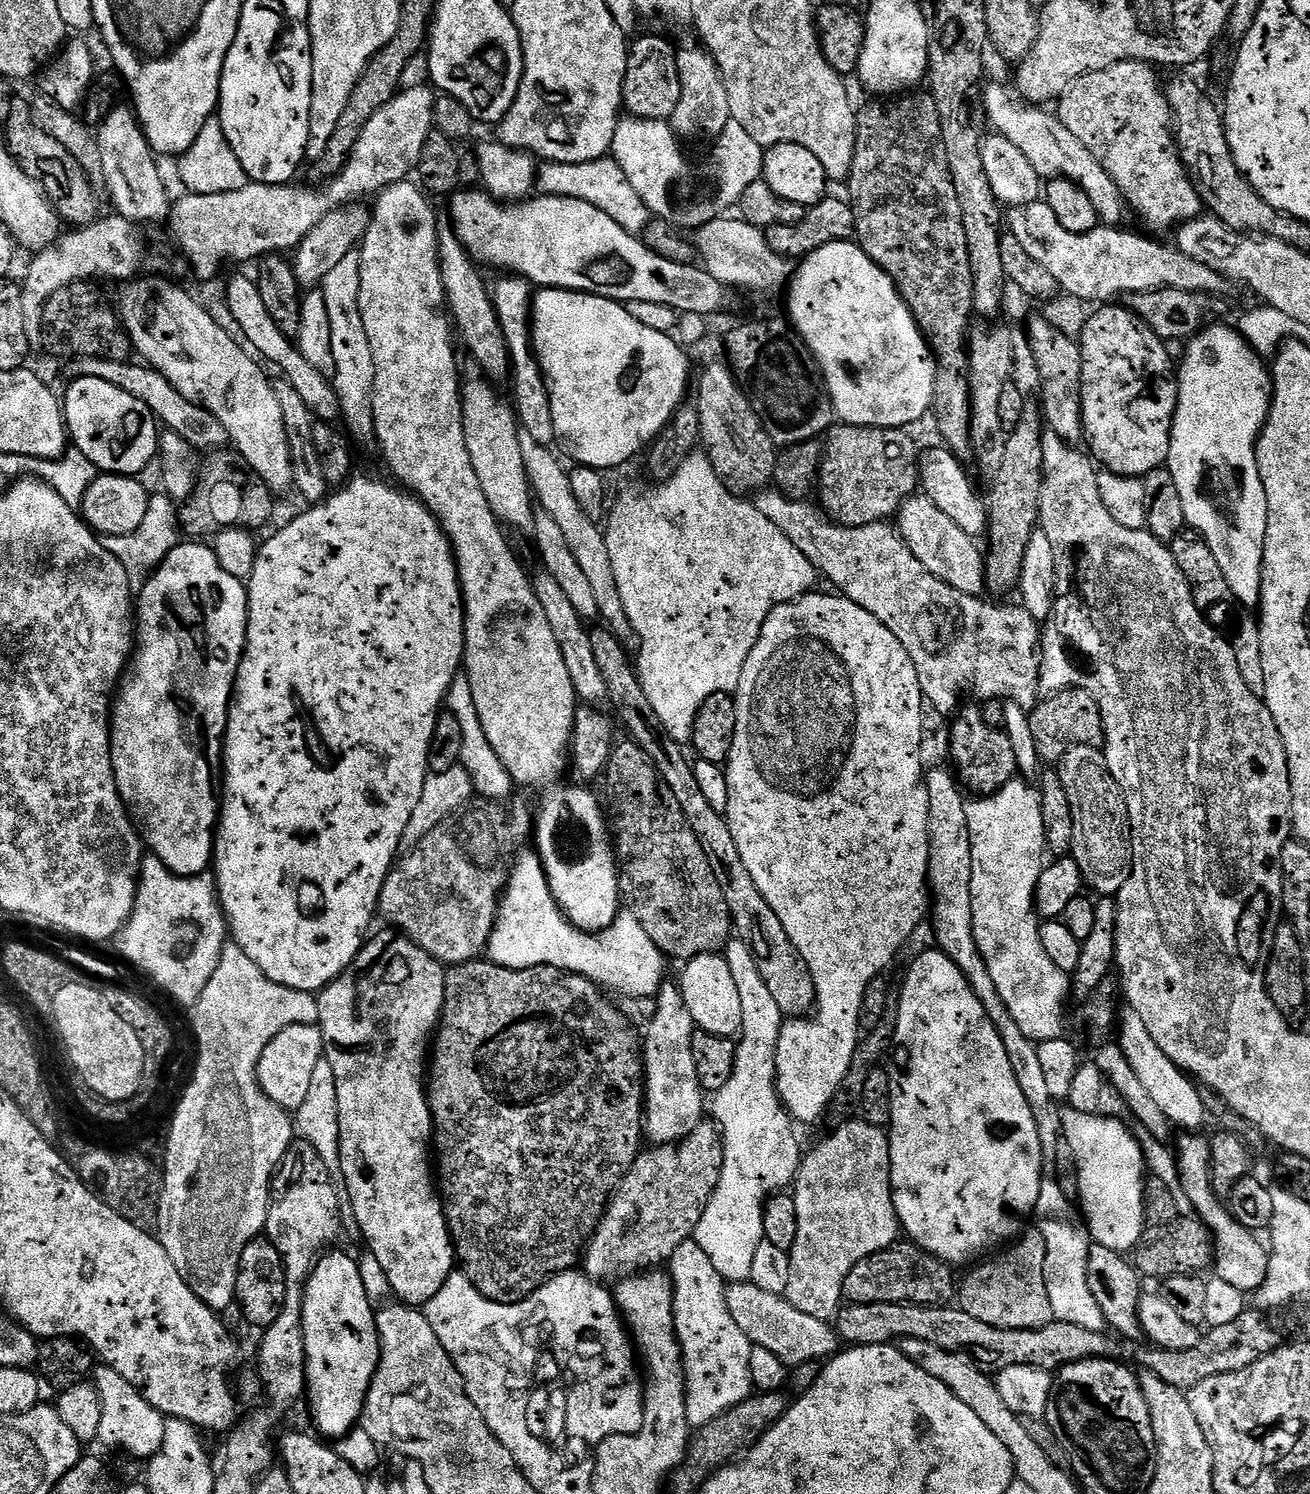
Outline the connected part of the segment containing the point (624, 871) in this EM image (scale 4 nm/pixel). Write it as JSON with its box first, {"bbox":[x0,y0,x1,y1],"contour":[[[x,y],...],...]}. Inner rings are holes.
{"bbox":[606,742,734,962],"contour":[[[633,742],[616,744],[611,749],[606,767],[607,776],[606,820],[614,841],[620,870],[620,894],[627,911],[641,924],[664,955],[673,961],[687,962],[707,952],[719,953],[734,932],[731,910],[711,869],[711,861],[688,824],[678,799],[662,781],[651,757]]]}

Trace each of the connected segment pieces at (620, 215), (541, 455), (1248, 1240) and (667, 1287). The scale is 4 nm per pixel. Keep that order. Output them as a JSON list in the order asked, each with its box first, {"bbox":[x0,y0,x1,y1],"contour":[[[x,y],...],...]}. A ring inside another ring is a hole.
[{"bbox":[538,158,650,234],"contour":[[[611,158],[603,160],[591,160],[585,164],[553,164],[544,162],[538,168],[538,188],[546,196],[569,196],[590,202],[598,206],[618,226],[622,226],[631,234],[640,234],[640,231],[647,226],[650,221],[648,207],[638,198],[634,186],[626,178],[626,174],[616,165],[616,161]]]},{"bbox":[519,434,635,643],"contour":[[[530,434],[521,435],[519,448],[522,452],[523,465],[527,470],[529,485],[533,490],[533,497],[539,507],[552,516],[556,520],[556,524],[560,526],[572,554],[592,586],[592,594],[594,594],[599,617],[607,624],[620,643],[632,642],[635,639],[635,632],[625,614],[624,603],[621,595],[618,594],[617,584],[614,582],[612,563],[603,531],[596,528],[592,522],[594,520],[578,504],[573,490],[571,490],[567,469],[564,470],[560,466],[551,452],[553,451],[551,447]]]},{"bbox":[1187,1181,1269,1294],"contour":[[[1213,1181],[1192,1184],[1187,1199],[1196,1207],[1195,1215],[1203,1220],[1214,1241],[1214,1276],[1226,1286],[1234,1286],[1245,1294],[1256,1293],[1267,1278],[1269,1249],[1255,1231],[1239,1223],[1227,1207],[1220,1205],[1221,1197],[1213,1191]]]},{"bbox":[614,1270,684,1386],"contour":[[[660,1270],[647,1274],[629,1276],[617,1283],[614,1304],[626,1321],[627,1331],[642,1357],[642,1364],[652,1371],[657,1385],[671,1386],[676,1380],[684,1380],[684,1362],[680,1350],[680,1340],[676,1336],[676,1315],[672,1312],[674,1285]],[[644,1355],[644,1360],[643,1356]]]}]

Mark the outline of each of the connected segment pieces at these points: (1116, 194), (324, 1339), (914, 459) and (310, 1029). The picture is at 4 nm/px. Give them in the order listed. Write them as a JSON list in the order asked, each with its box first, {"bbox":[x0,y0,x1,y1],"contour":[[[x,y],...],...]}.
[{"bbox":[984,84,1126,225],"contour":[[[992,84],[984,92],[984,112],[988,115],[989,122],[996,127],[993,129],[1010,142],[1014,142],[1014,146],[1018,146],[1022,154],[1026,154],[1030,166],[1034,166],[1041,178],[1063,177],[1072,181],[1088,196],[1097,217],[1105,225],[1123,225],[1124,212],[1126,213],[1124,197],[1121,196],[1116,183],[1108,177],[1104,167],[1090,154],[1090,150],[1086,150],[1086,146],[1082,146],[1082,142],[1078,142],[1078,138],[1074,138],[1074,134],[1070,134],[1066,126],[1062,126],[1059,115],[1052,113],[1051,116],[1050,113],[1044,112],[1048,110],[1043,107],[1033,106],[1017,98],[1013,89],[1008,88]]]},{"bbox":[302,1252,380,1438],"contour":[[[331,1252],[321,1255],[315,1261],[305,1286],[302,1318],[307,1372],[306,1392],[309,1397],[312,1395],[312,1416],[320,1427],[321,1437],[341,1438],[361,1423],[364,1403],[376,1368],[380,1365],[380,1335],[376,1333],[376,1312],[373,1301],[368,1298],[366,1287],[363,1285],[359,1263],[355,1259],[351,1260],[344,1252]]]},{"bbox":[818,423,919,526],"contour":[[[837,423],[826,432],[818,473],[818,503],[837,524],[870,526],[899,513],[919,485],[918,447],[899,428],[867,428]]]},{"bbox":[257,1024,324,1112],"contour":[[[295,1024],[284,1028],[267,1044],[262,1052],[262,1058],[259,1059],[257,1076],[260,1088],[267,1094],[269,1100],[281,1108],[290,1112],[297,1110],[306,1098],[305,1083],[310,1079],[323,1053],[324,1036],[317,1025]]]}]

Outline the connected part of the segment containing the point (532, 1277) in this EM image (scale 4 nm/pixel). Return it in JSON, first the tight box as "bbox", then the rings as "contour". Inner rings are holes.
{"bbox":[426,958,646,1304],"contour":[[[477,958],[447,969],[444,1008],[434,1033],[430,1075],[426,1080],[428,1109],[432,1112],[434,1129],[434,1152],[440,1155],[438,1192],[442,1197],[444,1217],[452,1233],[452,1247],[459,1267],[470,1283],[487,1300],[493,1300],[496,1304],[517,1304],[538,1291],[553,1276],[575,1269],[572,1268],[575,1264],[577,1267],[588,1241],[604,1216],[610,1197],[620,1187],[621,1180],[627,1177],[641,1147],[642,1113],[646,1103],[642,1040],[638,1032],[636,1036],[631,1022],[603,995],[608,997],[594,981],[552,965],[506,969],[487,959]]]}

